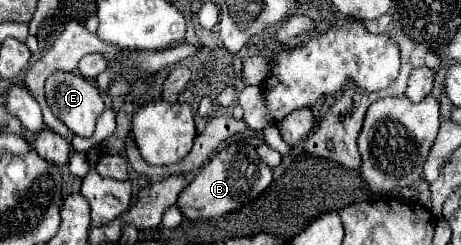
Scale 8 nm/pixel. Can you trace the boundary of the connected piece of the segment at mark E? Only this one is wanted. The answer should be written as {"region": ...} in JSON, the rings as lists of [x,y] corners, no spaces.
{"region":[[[59,70],[53,76],[49,76],[47,82],[45,82],[45,96],[47,96],[51,112],[73,134],[83,136],[83,138],[89,138],[93,134],[95,122],[97,122],[99,114],[105,110],[105,104],[103,104],[103,98],[101,98],[99,90],[89,80],[85,80],[81,74],[77,74],[77,72],[61,72]]]}

